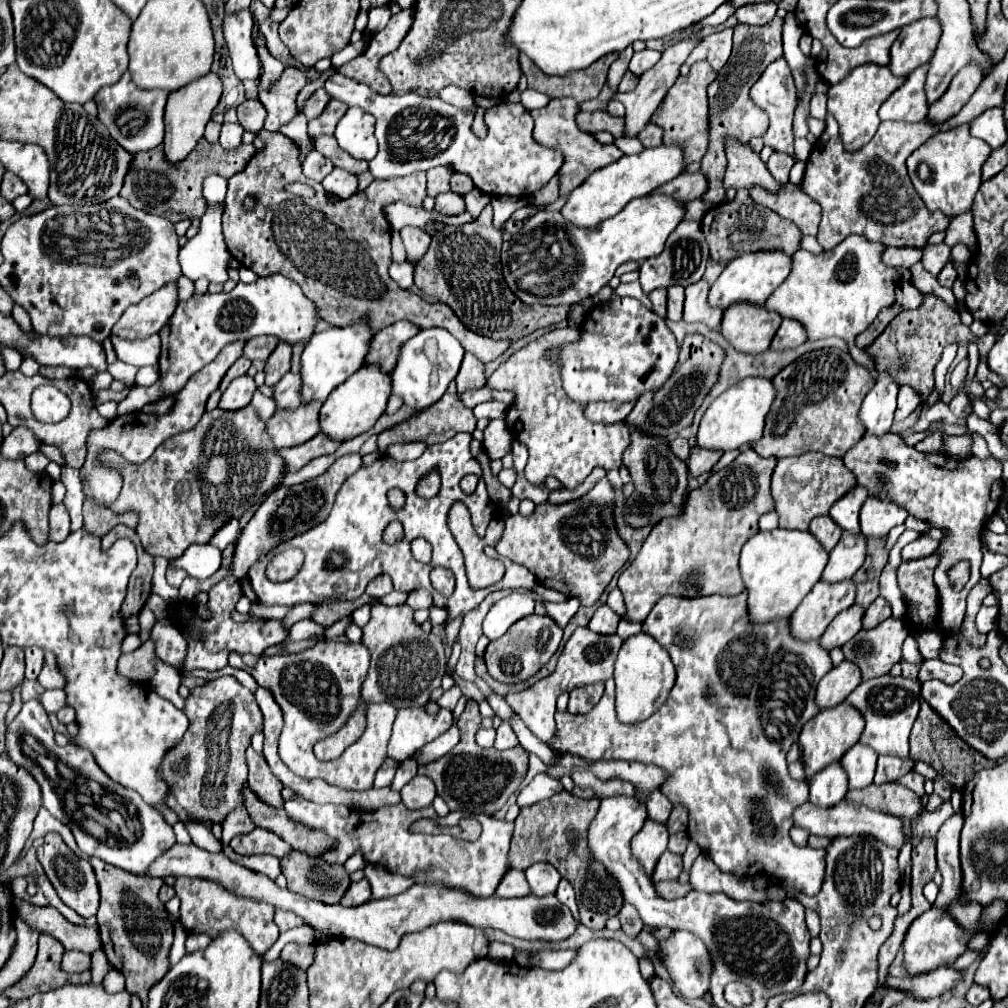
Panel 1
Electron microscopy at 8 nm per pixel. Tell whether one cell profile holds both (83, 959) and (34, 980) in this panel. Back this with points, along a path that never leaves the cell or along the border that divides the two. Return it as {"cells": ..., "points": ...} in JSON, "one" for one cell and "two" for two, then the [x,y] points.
{"cells":"two","points":[[65,951],[62,958],[62,968],[69,973],[80,973]]}

